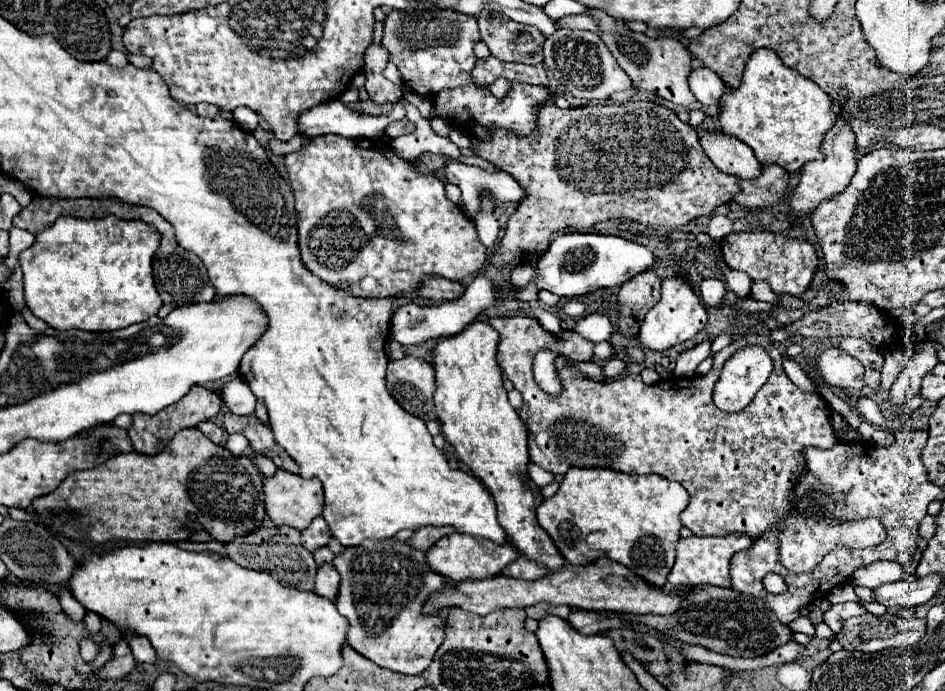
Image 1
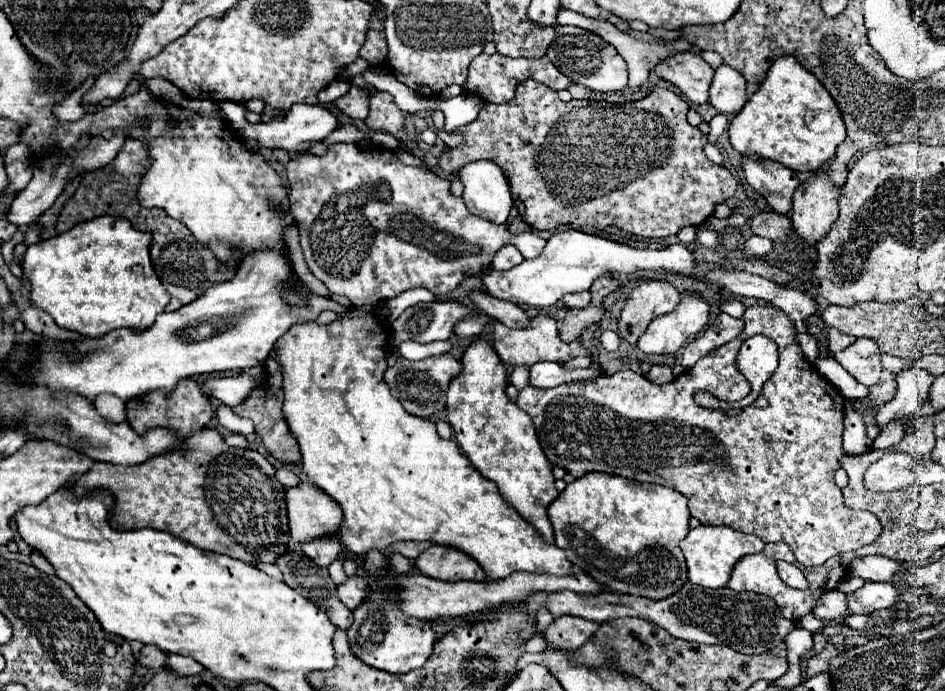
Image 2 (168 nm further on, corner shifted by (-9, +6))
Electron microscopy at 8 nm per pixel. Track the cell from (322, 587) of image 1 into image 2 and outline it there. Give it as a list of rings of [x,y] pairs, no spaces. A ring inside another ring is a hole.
[[[360,577],[350,579],[348,583],[340,585],[338,591],[336,591],[338,599],[340,599],[350,611],[354,611],[354,609],[368,597],[368,593],[370,593],[370,587],[368,587],[368,583],[366,583],[364,579],[360,579]]]

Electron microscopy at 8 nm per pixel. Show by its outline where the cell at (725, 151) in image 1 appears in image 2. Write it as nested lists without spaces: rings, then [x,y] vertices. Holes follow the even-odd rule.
[[[746,155],[742,157],[742,169],[746,181],[768,201],[774,213],[788,215],[792,209],[792,195],[800,187],[802,179],[780,163],[752,163]]]

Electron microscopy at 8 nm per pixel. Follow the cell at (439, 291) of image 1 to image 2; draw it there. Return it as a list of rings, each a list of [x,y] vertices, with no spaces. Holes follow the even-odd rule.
[[[470,291],[470,301],[488,317],[504,323],[510,329],[524,329],[530,325],[530,317],[514,303],[498,301],[486,295],[484,291]]]

